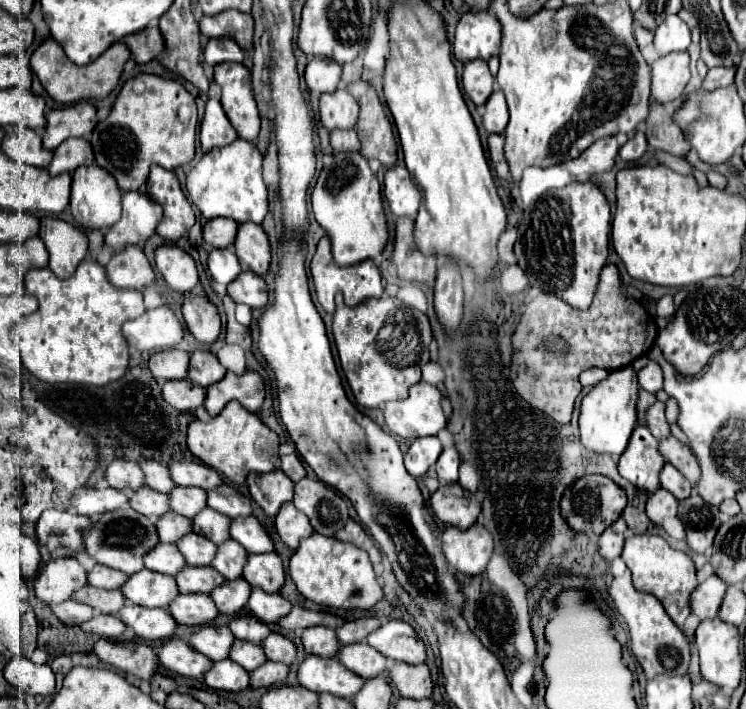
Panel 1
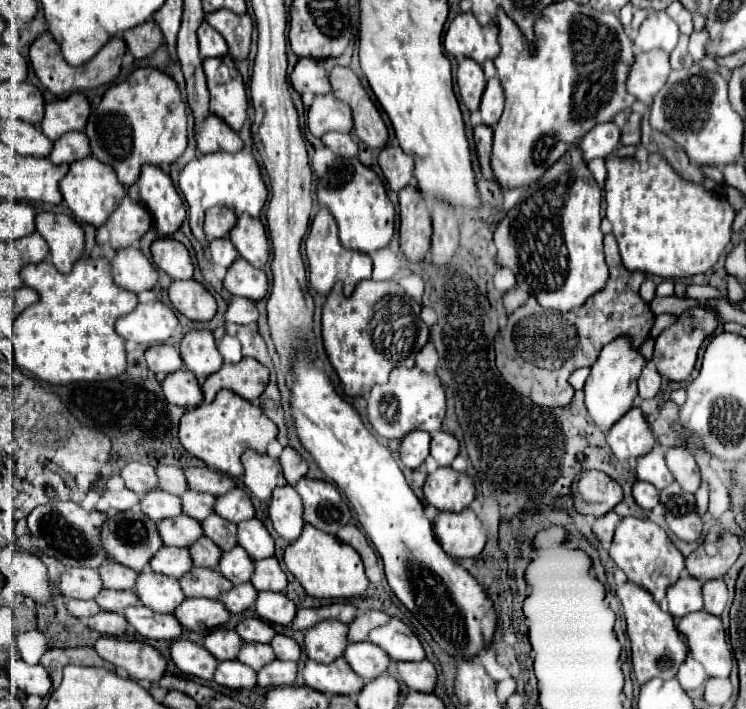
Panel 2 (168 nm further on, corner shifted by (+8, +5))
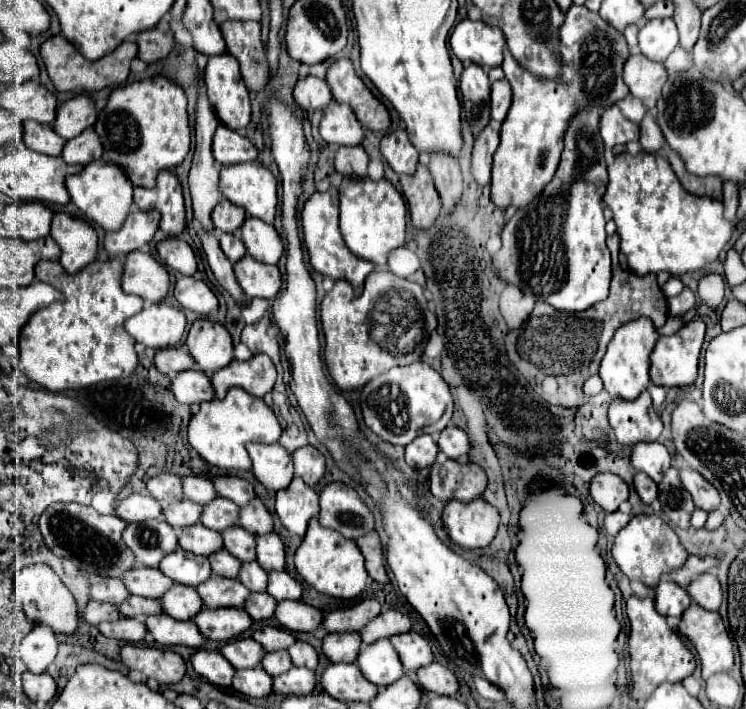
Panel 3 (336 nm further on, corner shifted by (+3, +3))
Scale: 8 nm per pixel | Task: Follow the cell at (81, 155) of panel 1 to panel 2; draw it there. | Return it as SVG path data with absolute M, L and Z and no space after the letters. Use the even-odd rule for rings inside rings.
M72 131L62 135L58 141L54 141L54 149L50 153L50 161L60 163L74 163L78 159L84 159L90 155L90 141L86 133Z

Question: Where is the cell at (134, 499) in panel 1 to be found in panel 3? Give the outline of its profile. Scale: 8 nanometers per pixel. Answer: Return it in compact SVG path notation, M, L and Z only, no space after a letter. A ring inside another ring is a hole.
M187 499L163 505L163 517L173 529L179 531L179 529L199 521L199 505L187 501Z

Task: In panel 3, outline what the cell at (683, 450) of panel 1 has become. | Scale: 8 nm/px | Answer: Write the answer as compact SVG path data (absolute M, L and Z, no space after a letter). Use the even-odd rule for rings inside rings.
M679 469L679 477L683 487L691 493L695 507L703 509L703 511L713 511L719 507L719 493L715 491L715 487L697 471L693 469Z

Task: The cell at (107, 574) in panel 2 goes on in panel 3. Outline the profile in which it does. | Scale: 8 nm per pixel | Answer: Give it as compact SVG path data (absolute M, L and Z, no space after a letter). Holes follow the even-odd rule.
M133 567L121 579L131 595L153 599L159 599L159 595L163 595L163 591L167 591L167 587L171 587L173 583L169 577L163 577L163 573L153 567Z

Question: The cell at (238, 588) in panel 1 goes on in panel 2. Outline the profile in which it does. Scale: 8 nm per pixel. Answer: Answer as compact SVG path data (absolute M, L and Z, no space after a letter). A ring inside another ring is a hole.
M242 583L242 585L236 585L230 593L224 593L220 601L226 605L230 613L236 615L250 609L254 605L254 597L258 597L258 591L250 583Z

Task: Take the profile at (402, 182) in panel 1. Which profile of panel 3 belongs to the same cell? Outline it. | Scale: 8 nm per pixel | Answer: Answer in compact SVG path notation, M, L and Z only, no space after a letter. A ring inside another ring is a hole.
M397 129L381 139L381 153L397 175L413 175L417 169L417 149L407 139L403 129Z

